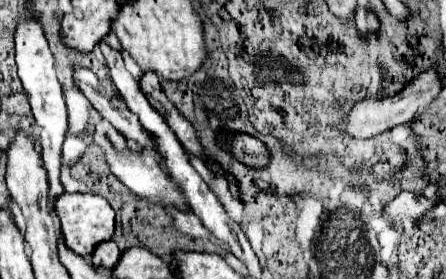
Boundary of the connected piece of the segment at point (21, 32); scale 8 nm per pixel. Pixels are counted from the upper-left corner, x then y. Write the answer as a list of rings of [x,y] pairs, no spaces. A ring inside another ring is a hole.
[[[26,16],[24,24],[18,24],[16,28],[16,64],[18,64],[18,76],[22,80],[22,86],[28,94],[28,102],[32,106],[36,124],[40,128],[40,142],[42,142],[42,160],[44,168],[48,170],[48,180],[50,180],[50,196],[62,194],[60,186],[60,148],[64,142],[64,132],[68,130],[68,120],[66,120],[66,102],[64,94],[60,88],[60,82],[56,78],[54,70],[54,58],[48,48],[48,42],[44,38],[42,26]]]

